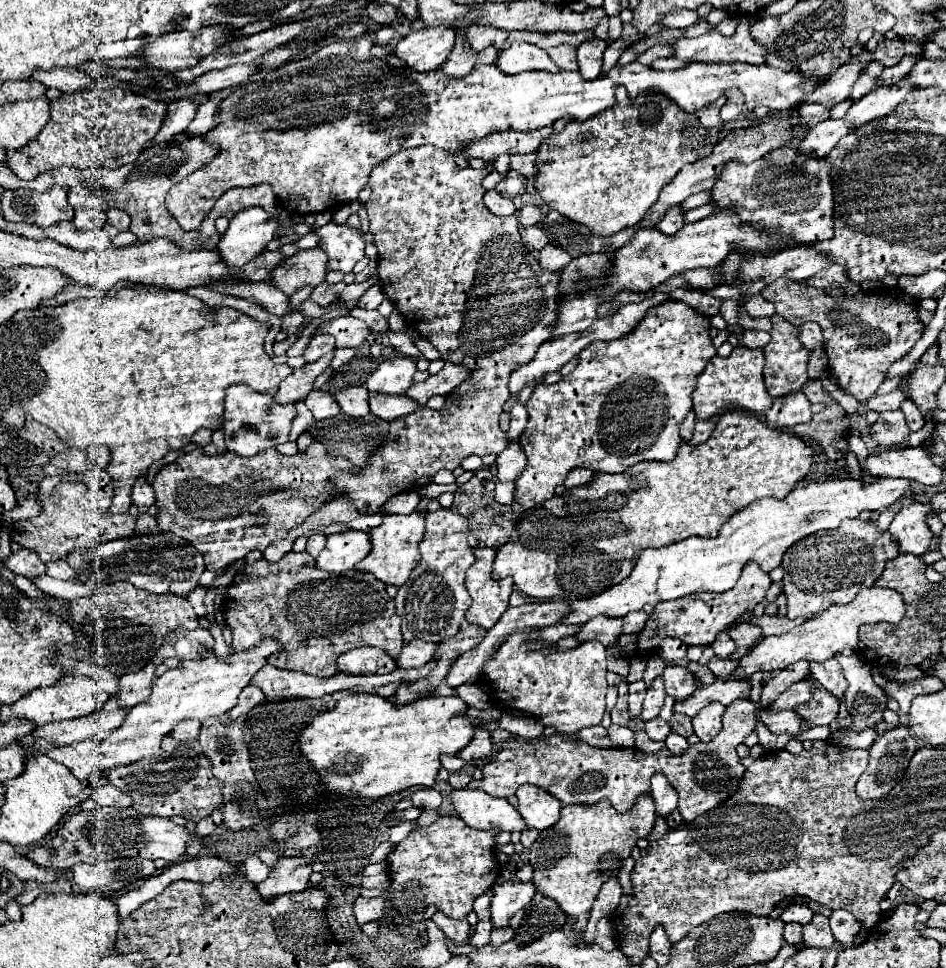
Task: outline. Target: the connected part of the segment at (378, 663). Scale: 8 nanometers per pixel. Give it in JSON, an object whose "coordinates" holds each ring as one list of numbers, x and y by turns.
{"coordinates":[[357,647,337,657,337,671,347,675,381,675,395,669,395,659,377,647]]}

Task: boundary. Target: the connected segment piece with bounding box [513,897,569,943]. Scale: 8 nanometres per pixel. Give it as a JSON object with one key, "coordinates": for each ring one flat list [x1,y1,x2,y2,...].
{"coordinates":[[543,897,541,903,529,905,525,911,525,917,515,929,513,939,519,943,533,943,533,939,539,939,543,933,551,933,557,927,563,927,569,921,569,915,561,913,561,907,553,903,553,899]]}

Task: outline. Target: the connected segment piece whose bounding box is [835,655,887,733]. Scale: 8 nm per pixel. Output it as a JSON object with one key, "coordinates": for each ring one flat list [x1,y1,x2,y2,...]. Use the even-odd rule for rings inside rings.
{"coordinates":[[835,655,841,663,845,679,849,681,843,693,843,703,851,715,849,729,859,733,869,727,877,727,883,721,883,711,887,709,887,699,883,689,873,681,871,665,859,655]]}

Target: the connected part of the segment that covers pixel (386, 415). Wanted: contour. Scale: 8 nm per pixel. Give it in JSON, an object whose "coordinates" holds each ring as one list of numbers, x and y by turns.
{"coordinates":[[369,395,369,405,371,405,371,413,385,421,405,417,415,409,419,409,419,405,405,395,401,399,397,399,397,395]]}

